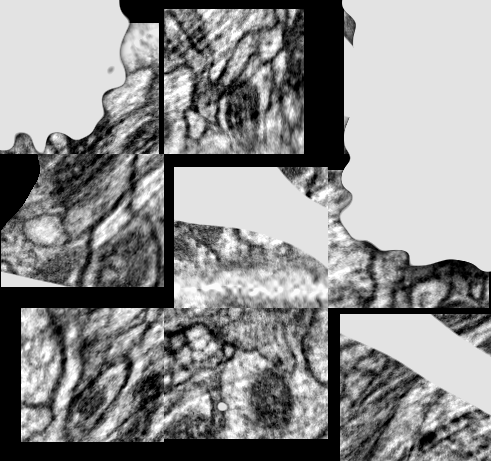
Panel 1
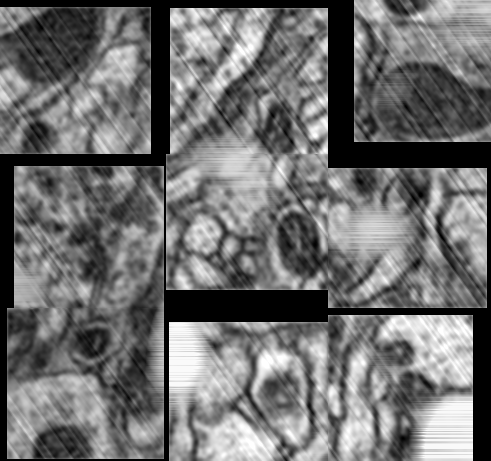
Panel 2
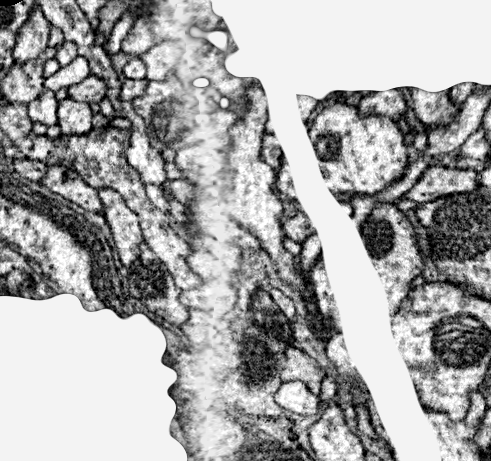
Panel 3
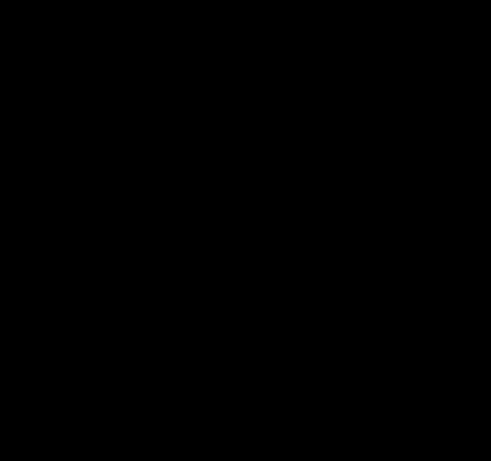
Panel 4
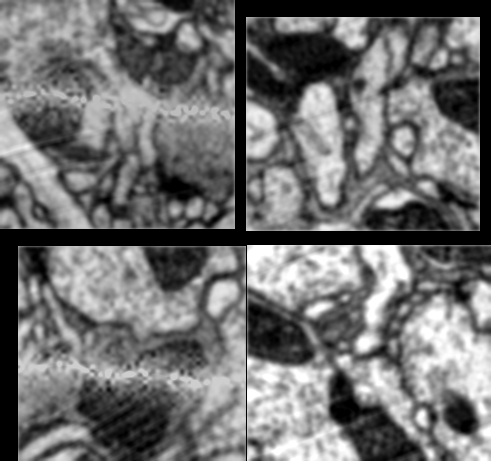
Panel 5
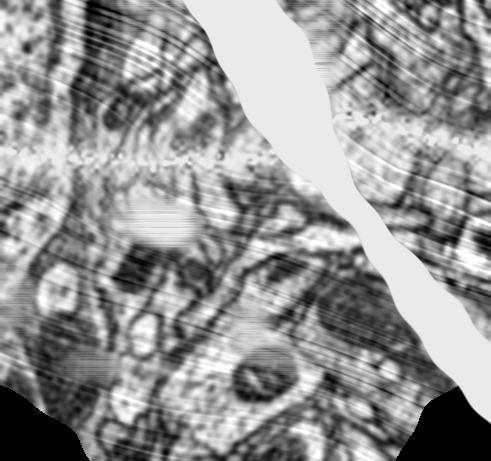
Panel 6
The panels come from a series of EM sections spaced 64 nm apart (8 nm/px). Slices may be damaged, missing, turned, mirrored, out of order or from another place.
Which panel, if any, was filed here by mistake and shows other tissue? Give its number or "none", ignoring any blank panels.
5

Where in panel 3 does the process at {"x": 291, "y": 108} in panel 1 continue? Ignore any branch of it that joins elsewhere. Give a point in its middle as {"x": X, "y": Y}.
{"x": 132, "y": 89}

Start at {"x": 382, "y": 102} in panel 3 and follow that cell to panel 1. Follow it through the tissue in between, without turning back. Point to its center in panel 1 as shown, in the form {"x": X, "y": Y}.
{"x": 427, "y": 294}

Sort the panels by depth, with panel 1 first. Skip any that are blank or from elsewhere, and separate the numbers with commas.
1, 2, 6, 3

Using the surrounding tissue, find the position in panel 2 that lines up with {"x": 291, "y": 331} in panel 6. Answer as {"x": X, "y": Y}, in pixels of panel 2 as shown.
{"x": 389, "y": 34}

